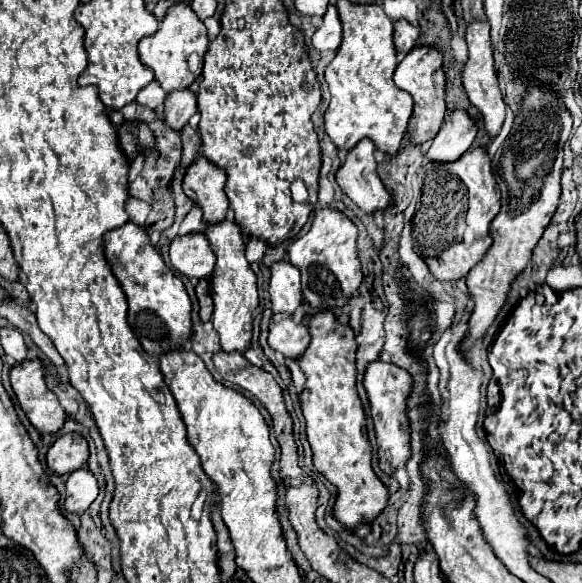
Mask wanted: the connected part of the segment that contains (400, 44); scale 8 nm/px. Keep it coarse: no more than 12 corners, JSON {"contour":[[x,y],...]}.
{"contour":[[407,20],[395,22],[393,40],[399,54],[417,44],[419,28]]}

